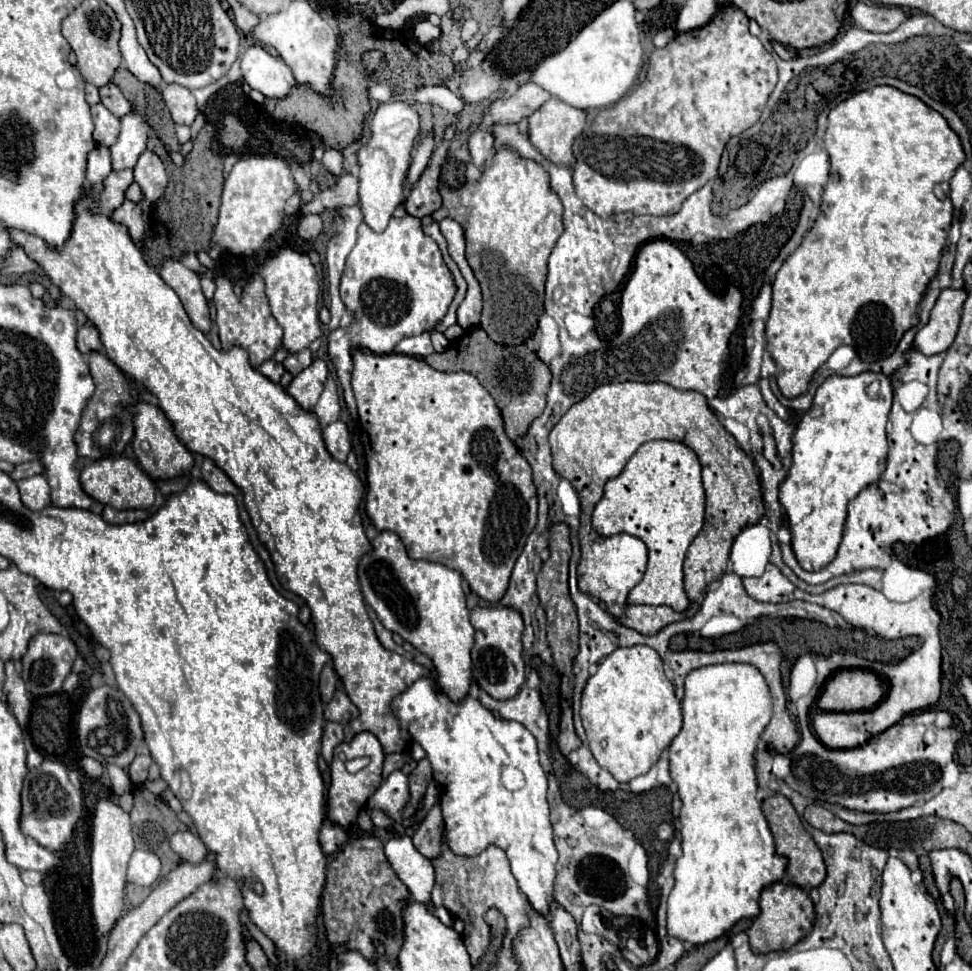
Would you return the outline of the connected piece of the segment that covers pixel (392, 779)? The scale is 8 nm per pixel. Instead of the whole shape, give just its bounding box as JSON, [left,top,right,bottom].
[368,771,414,827]

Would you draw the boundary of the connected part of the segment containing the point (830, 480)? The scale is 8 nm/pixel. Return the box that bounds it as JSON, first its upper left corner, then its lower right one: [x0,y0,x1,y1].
[780,371,892,571]

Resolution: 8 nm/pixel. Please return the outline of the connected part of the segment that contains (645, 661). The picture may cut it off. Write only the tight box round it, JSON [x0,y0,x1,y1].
[580,645,682,783]

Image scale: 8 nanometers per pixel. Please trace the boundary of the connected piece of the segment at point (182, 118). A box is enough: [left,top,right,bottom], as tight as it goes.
[162,85,198,125]

